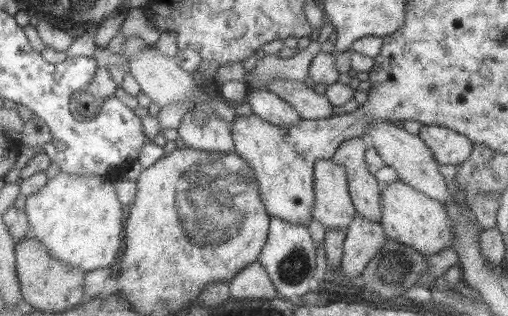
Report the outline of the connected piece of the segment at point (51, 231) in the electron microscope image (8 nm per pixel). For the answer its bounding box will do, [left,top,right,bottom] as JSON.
[26,171,125,272]

